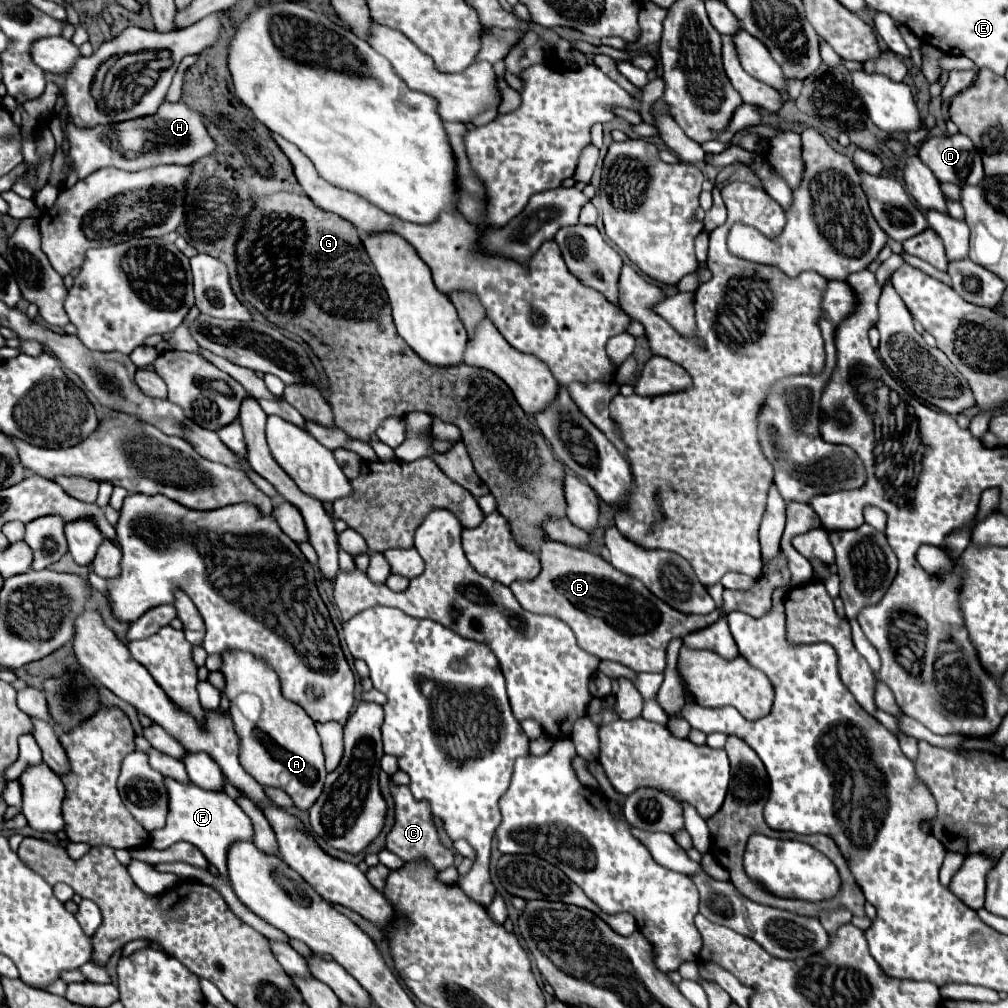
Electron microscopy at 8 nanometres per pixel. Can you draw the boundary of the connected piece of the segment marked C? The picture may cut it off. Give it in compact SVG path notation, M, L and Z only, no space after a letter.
M389 782L389 792L391 792L393 802L395 802L395 822L393 822L391 832L387 834L387 850L397 854L405 862L423 856L423 858L431 860L431 864L437 870L443 870L443 868L451 866L455 854L453 854L453 850L443 846L443 842L439 838L439 832L437 832L437 826L433 822L431 806L425 800L415 800L407 786L397 786L397 784Z

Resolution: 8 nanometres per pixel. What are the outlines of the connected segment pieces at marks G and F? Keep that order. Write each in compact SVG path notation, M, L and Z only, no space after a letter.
M279 192L279 194L273 194L273 196L263 196L263 198L257 200L255 212L247 218L247 224L245 224L245 230L243 230L243 238L237 244L237 256L239 256L239 280L241 280L241 288L243 288L245 300L249 304L253 304L275 326L285 328L285 330L301 336L311 346L311 350L321 358L321 364L323 364L323 368L325 368L325 372L329 376L329 386L331 386L331 400L329 400L329 404L333 408L333 416L335 416L337 428L341 428L347 436L369 444L369 440L375 434L375 430L383 424L385 418L391 418L391 416L403 418L403 416L419 410L419 412L427 412L433 418L439 418L439 420L455 424L461 430L461 434L465 436L465 446L467 446L467 452L469 452L469 456L473 460L475 472L491 488L491 494L497 498L497 510L509 522L515 542L519 546L523 546L531 554L539 554L541 552L541 546L549 540L547 534L545 534L543 524L547 520L551 520L551 518L567 516L565 466L563 466L563 462L553 456L553 452L551 452L549 444L545 442L545 438L543 438L541 430L537 428L537 424L523 412L523 408L517 404L513 392L509 390L509 386L499 376L495 376L489 370L473 368L473 366L467 366L467 364L451 366L451 368L435 368L435 366L425 364L419 356L415 356L415 352L411 352L411 348L405 344L405 340L395 332L395 324L391 320L391 306L389 306L385 288L383 288L383 284L381 284L381 280L379 280L379 276L375 272L375 266L371 264L371 260L369 260L369 256L365 252L365 246L363 246L363 242L361 242L361 238L357 234L357 228L351 222L347 222L341 216L335 216L335 214L331 214L327 210L321 210L319 206L315 206L305 196L295 196L295 194L287 194L287 192Z
M167 780L167 792L171 796L171 808L167 824L161 830L151 832L151 846L165 850L181 840L197 846L209 864L215 866L219 876L227 876L227 854L235 842L253 840L253 824L249 816L239 808L239 804L225 792L203 792L201 788L189 784L179 784L177 780Z

